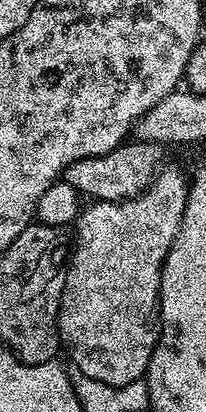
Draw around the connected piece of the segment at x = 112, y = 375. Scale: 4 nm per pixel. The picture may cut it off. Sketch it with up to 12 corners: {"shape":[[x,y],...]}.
{"shape":[[187,176],[94,201],[58,307],[73,366],[139,382]]}

